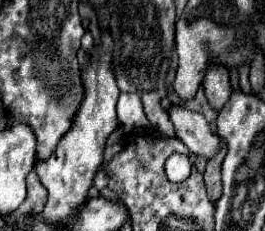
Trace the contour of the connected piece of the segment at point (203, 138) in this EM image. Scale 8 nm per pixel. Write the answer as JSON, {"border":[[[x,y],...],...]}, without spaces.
{"border":[[[171,105],[167,113],[175,125],[177,137],[189,147],[189,151],[207,159],[211,159],[217,153],[219,137],[211,133],[209,123],[201,113],[195,113],[185,105]]]}

